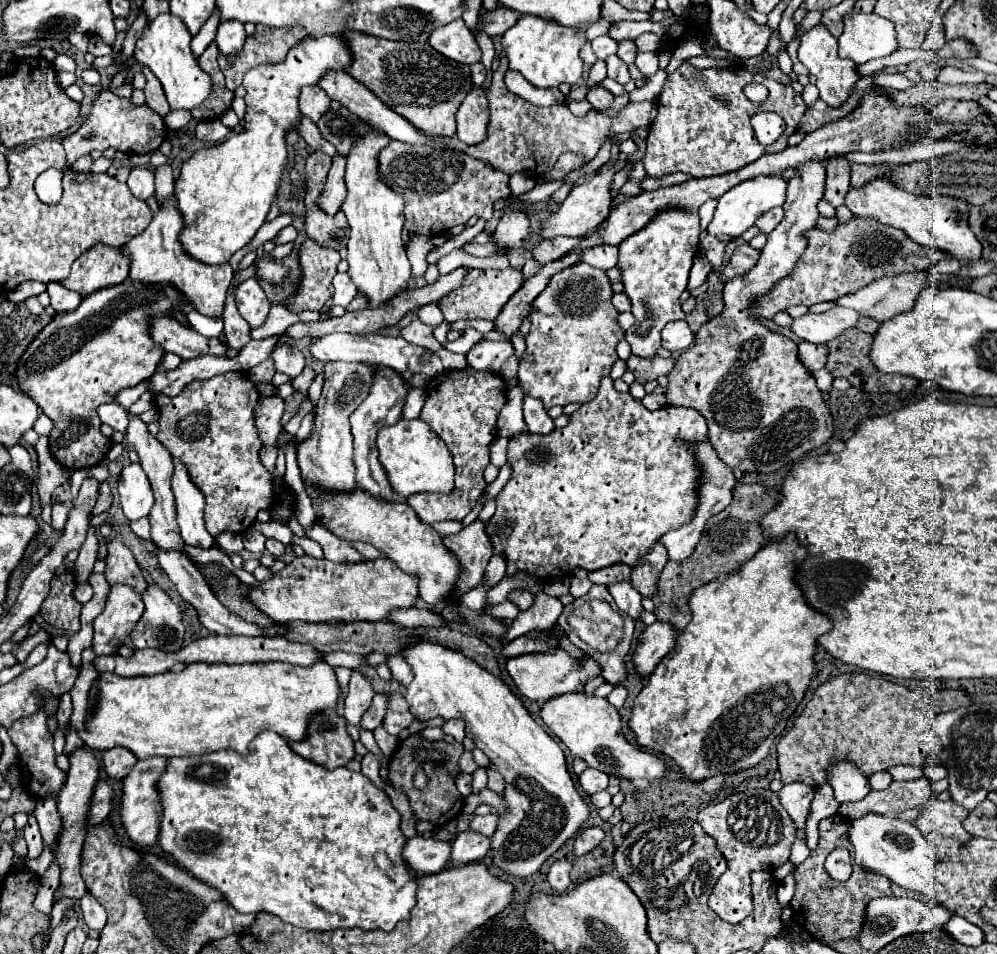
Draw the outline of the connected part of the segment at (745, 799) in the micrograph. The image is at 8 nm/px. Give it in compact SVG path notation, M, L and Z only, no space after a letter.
M769 789L743 791L727 797L721 803L711 803L697 813L697 823L707 835L717 841L719 851L727 859L727 873L721 875L711 891L709 907L727 923L741 923L753 911L753 897L749 875L757 869L767 869L773 873L781 867L791 853L791 843L795 839L795 823L781 807L777 793Z

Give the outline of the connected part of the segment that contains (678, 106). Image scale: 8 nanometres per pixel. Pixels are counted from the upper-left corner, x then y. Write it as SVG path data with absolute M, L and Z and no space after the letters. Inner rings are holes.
M683 63L669 73L663 93L657 97L657 117L651 123L647 153L643 157L645 171L649 177L663 177L677 171L691 177L713 177L737 171L757 161L761 155L783 151L805 109L807 105L803 97L789 85L781 85L769 77L751 73L741 65L699 71L693 65ZM751 81L767 85L769 97L763 103L753 103L745 97L743 87ZM759 111L773 111L785 119L785 135L771 145L761 145L753 133L751 117Z

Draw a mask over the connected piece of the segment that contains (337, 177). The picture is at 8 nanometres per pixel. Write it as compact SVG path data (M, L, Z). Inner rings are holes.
M337 155L337 157L333 157L333 167L331 167L331 171L327 175L323 193L317 199L319 209L323 209L325 213L335 213L341 207L341 201L345 199L343 173L345 173L345 157Z

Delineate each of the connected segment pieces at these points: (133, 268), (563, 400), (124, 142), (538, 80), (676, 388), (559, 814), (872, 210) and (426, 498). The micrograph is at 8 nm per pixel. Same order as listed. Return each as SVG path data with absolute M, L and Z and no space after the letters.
M171 197L163 207L159 207L157 215L149 223L149 227L133 237L127 245L123 245L121 255L127 255L131 259L129 263L129 279L133 283L163 283L173 285L183 297L193 305L195 311L199 311L205 317L221 317L223 303L227 295L227 287L233 279L233 271L229 263L223 265L201 265L199 261L193 261L179 243L179 233L183 229L181 215L175 207L175 197Z
M587 263L573 265L569 269L563 269L561 273L553 275L549 285L543 289L543 293L533 301L531 305L531 329L525 335L525 355L519 361L517 369L517 381L519 387L539 399L545 409L551 409L555 405L567 405L567 403L587 403L597 395L601 377L607 377L611 371L611 365L617 361L617 341L625 337L625 333L617 325L617 309L611 305L611 285L605 275L605 271L595 269Z
M103 89L93 99L91 111L85 117L83 125L75 133L63 137L61 143L67 151L69 165L73 165L75 159L89 155L93 149L105 151L113 147L115 151L125 151L125 153L153 153L165 141L165 135L167 135L167 129L163 119L157 117L149 107L145 105L135 107L131 105L129 99L119 99L109 89Z
M521 15L517 25L503 33L501 45L511 71L519 71L525 81L535 87L559 87L561 83L575 85L583 77L583 61L579 49L585 41L585 33L577 33L573 27L553 25L551 21L541 21L539 17Z
M813 159L797 165L787 187L785 217L767 235L767 245L757 265L745 277L735 277L725 285L725 309L701 325L695 343L675 359L675 367L667 375L667 403L691 407L705 417L709 441L719 459L731 469L771 473L799 461L807 451L821 447L833 435L833 415L813 375L801 365L797 345L769 331L749 313L755 293L767 293L781 277L793 271L797 257L805 249L803 233L817 225L817 203L823 197L823 187L823 161Z
M417 641L417 645L409 645L409 649L405 649L405 659L415 673L415 679L407 687L405 695L413 717L417 717L419 721L429 721L433 717L463 719L467 727L467 737L475 743L477 749L487 755L489 763L495 765L495 769L505 779L503 799L507 803L507 813L499 813L497 829L491 835L491 865L513 877L533 875L547 861L547 857L551 857L569 837L575 837L589 819L589 807L577 793L571 775L567 773L565 755L559 743L551 739L541 725L535 723L523 703L501 679L481 669L469 657L441 645L433 645L431 641Z
M879 177L877 181L871 181L869 185L861 189L851 189L845 195L845 205L851 209L853 215L861 217L875 217L877 221L905 231L907 237L911 237L915 243L945 251L957 261L975 261L981 257L981 243L969 229L967 217L969 207L965 201L957 201L953 197L921 197L913 193L905 193L897 189L887 177Z
M465 367L461 371L443 371L441 375L433 377L427 385L427 399L421 411L421 419L427 421L433 431L445 441L449 453L453 455L453 463L455 463L455 487L451 493L415 493L407 499L407 503L413 507L413 511L417 513L417 517L423 523L435 523L435 521L447 521L447 519L455 519L461 521L479 501L479 495L485 489L485 481L483 481L483 471L489 465L489 445L493 443L495 435L497 435L497 415L501 411L501 407L507 401L507 383L503 381L503 377L499 373L493 371L477 371L471 367Z

